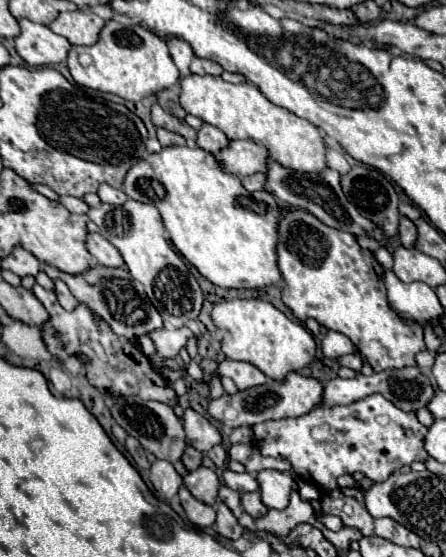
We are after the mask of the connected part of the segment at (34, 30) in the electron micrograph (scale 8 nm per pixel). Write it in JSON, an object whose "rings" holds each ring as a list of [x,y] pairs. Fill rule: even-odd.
{"rings":[[[20,19],[22,33],[16,37],[18,55],[32,67],[56,65],[66,61],[70,51],[70,41],[52,33],[50,27]]]}

